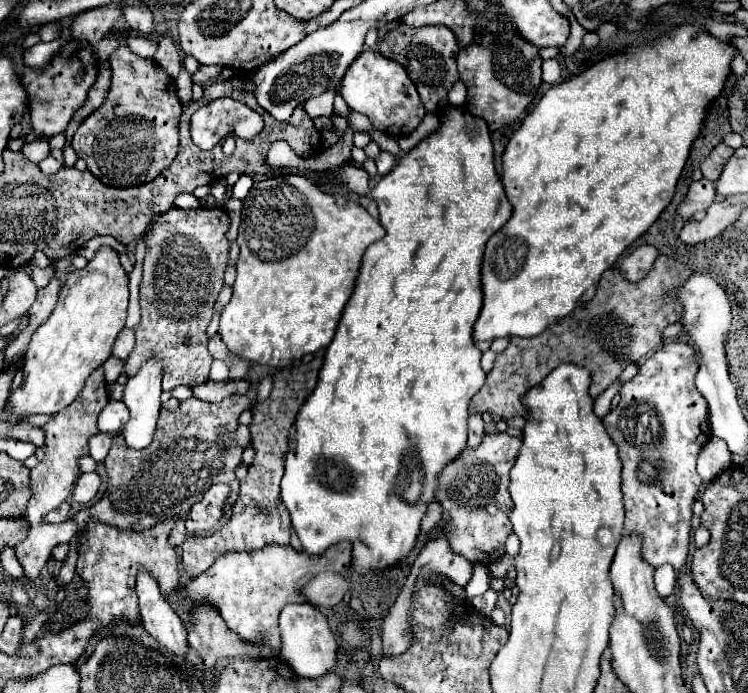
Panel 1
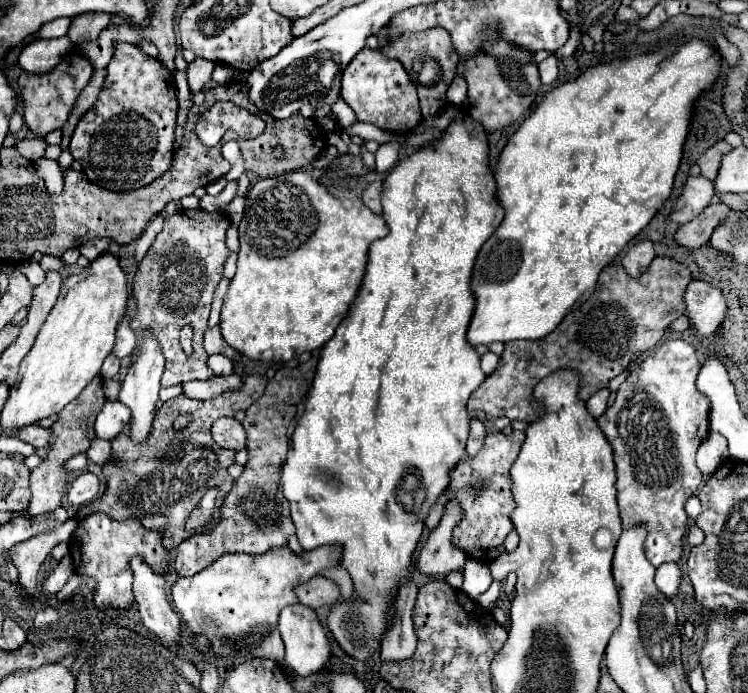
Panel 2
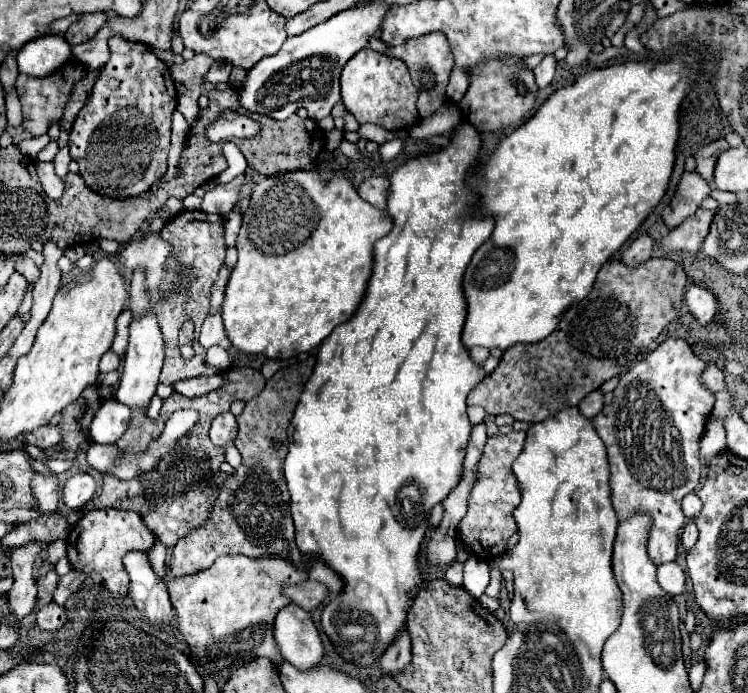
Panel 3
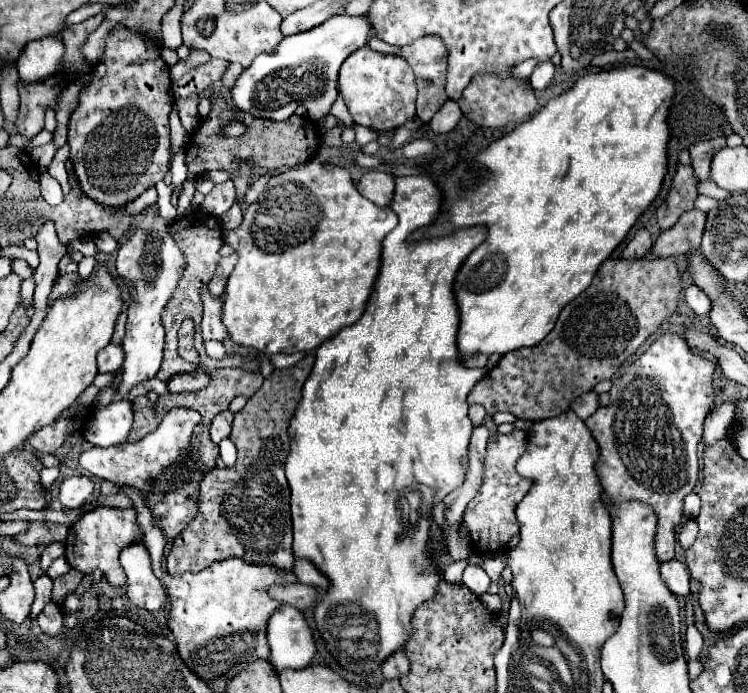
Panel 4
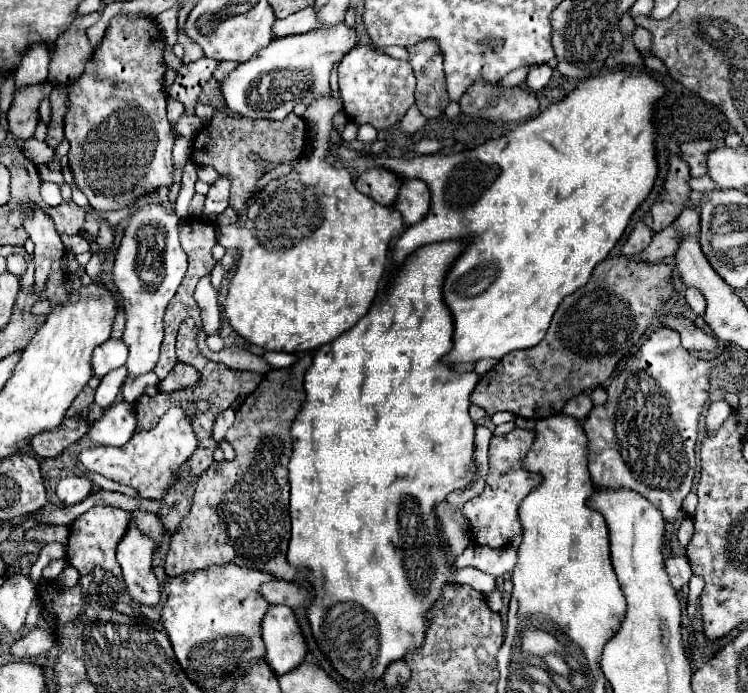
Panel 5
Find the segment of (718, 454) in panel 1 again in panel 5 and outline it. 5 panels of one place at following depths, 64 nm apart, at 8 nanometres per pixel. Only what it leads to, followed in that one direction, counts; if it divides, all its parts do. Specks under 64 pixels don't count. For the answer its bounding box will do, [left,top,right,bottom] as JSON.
[706,400,732,430]

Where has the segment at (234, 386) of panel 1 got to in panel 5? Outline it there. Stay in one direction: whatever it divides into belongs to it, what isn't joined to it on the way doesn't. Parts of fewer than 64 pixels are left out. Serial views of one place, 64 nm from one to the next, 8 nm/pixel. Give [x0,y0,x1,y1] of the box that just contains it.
[158,362,200,392]

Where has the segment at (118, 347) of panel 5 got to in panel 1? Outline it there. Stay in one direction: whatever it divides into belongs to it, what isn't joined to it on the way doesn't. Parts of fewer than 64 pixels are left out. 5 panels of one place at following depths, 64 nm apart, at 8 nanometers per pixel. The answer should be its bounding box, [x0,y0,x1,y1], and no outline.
[102,356,122,384]

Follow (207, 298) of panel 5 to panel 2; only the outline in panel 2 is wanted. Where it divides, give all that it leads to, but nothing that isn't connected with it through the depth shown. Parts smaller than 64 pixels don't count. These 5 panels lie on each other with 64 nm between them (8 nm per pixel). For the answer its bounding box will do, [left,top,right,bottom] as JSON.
[204,326,240,360]

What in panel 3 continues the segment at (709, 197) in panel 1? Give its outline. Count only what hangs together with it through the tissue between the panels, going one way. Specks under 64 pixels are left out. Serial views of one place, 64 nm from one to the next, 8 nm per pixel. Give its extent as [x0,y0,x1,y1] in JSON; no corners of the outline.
[662,172,710,228]

